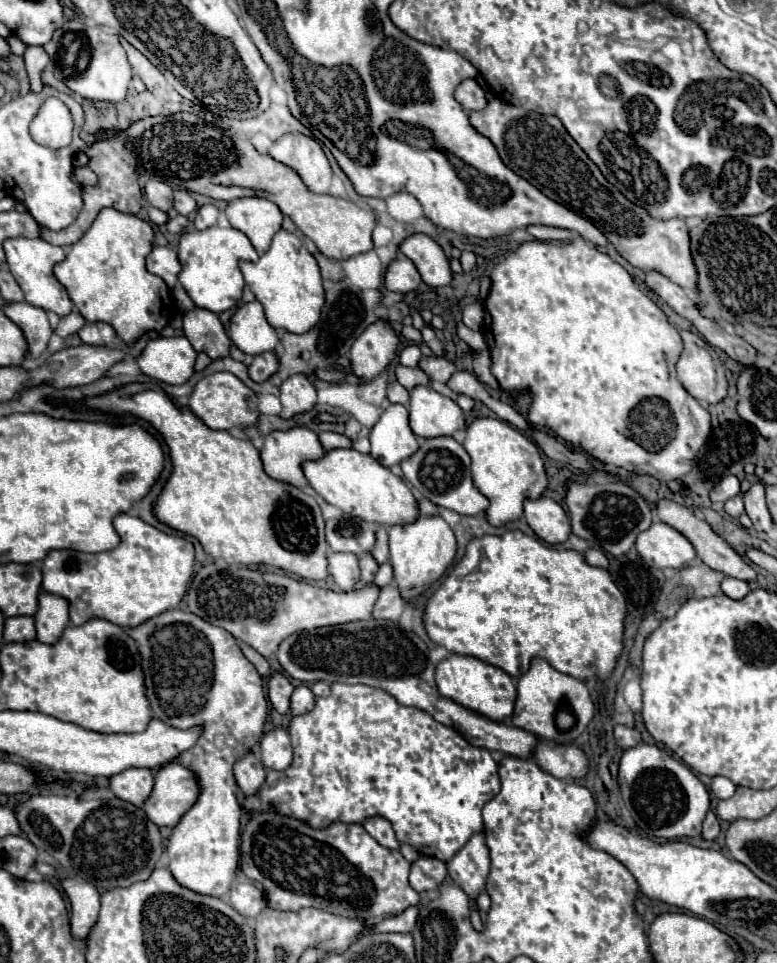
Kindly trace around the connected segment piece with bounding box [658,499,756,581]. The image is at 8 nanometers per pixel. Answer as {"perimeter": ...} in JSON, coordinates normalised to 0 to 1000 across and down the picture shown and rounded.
{"perimeter":[[[852,518],[852,520],[847,520],[847,539],[849,539],[852,543],[867,547],[870,551],[875,551],[875,553],[893,566],[898,580],[901,580],[903,585],[909,585],[914,591],[927,593],[927,595],[932,595],[932,597],[937,597],[937,599],[955,601],[955,603],[973,603],[973,593],[955,580],[955,576],[952,576],[947,570],[942,570],[909,541],[898,539],[885,526],[873,524],[873,522],[867,522],[867,520]]]}

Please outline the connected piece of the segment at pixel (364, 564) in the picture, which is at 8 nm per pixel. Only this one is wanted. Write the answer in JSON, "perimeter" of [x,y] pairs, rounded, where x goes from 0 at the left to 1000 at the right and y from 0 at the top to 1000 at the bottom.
{"perimeter":[[[476,574],[463,576],[463,603],[468,607],[476,607],[481,603],[484,593],[486,593],[486,585],[481,585],[481,580],[476,580]]]}

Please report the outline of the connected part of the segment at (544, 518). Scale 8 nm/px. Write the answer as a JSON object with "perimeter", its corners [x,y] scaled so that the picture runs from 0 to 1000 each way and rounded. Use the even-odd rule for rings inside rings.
{"perimeter":[[[708,516],[674,522],[674,537],[685,551],[708,566],[726,564],[734,556],[734,541],[726,529]]]}

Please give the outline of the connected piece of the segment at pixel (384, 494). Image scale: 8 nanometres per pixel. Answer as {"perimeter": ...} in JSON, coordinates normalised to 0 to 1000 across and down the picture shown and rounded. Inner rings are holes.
{"perimeter":[[[430,466],[409,479],[394,479],[389,483],[402,508],[422,522],[432,524],[443,533],[486,545],[525,545],[538,539],[538,520],[517,495],[507,493],[499,485],[492,485],[476,472],[458,466]]]}

